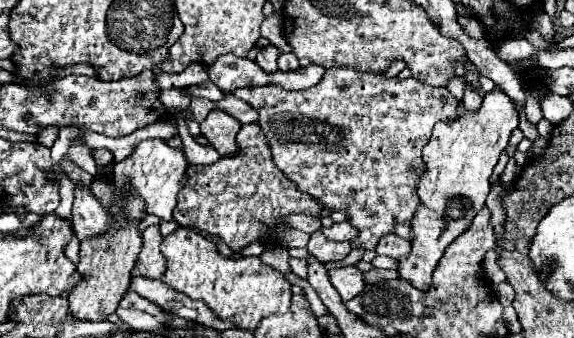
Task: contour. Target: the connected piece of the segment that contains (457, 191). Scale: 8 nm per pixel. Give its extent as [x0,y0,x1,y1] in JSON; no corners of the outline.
[399,87,519,289]

